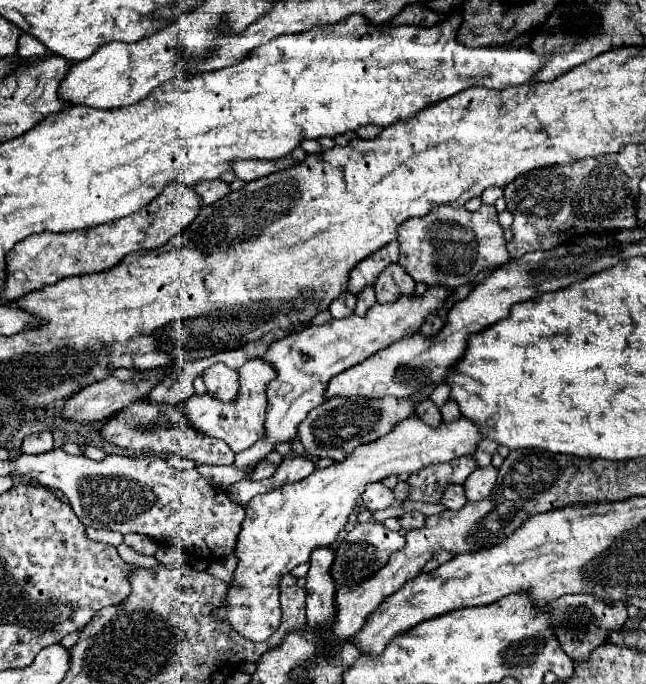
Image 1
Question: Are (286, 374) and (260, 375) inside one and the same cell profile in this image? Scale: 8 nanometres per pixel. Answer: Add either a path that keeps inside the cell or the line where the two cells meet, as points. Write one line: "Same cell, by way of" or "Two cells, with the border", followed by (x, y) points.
Two cells, with the border (266, 430), (266, 412), (268, 409), (266, 390), (267, 385), (272, 379), (275, 379), (276, 373), (271, 364), (263, 361), (261, 358)

